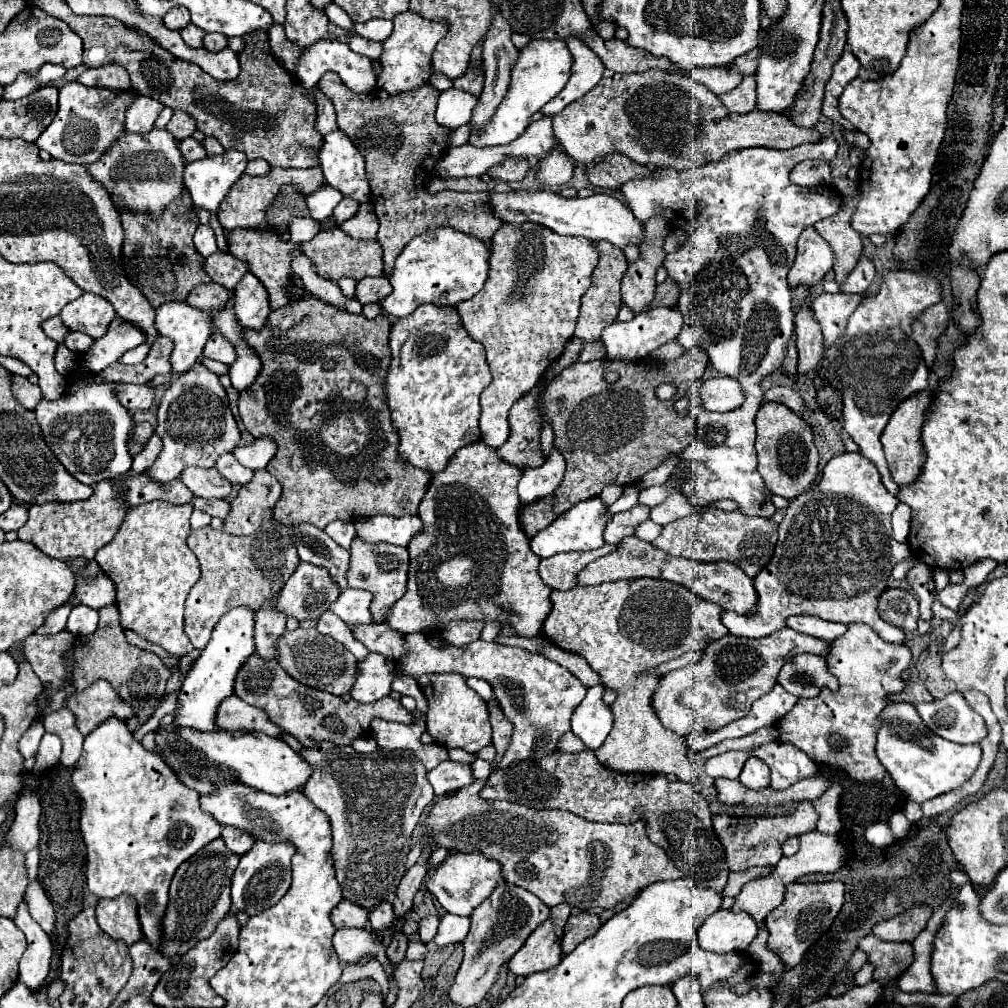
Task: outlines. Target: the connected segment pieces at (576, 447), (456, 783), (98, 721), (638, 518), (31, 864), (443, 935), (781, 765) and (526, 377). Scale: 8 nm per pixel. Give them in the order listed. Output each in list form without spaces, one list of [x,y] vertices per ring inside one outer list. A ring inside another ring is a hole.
[[[691,348],[685,352],[683,358],[679,360],[671,360],[665,362],[665,366],[661,370],[649,370],[649,366],[645,364],[645,360],[639,362],[585,362],[585,364],[571,364],[567,366],[557,378],[553,378],[551,382],[547,382],[545,390],[539,394],[539,414],[543,424],[551,424],[553,426],[553,434],[555,434],[555,446],[557,450],[563,454],[565,458],[565,476],[561,486],[547,494],[545,498],[525,504],[521,508],[521,526],[523,532],[527,534],[527,538],[533,538],[539,530],[543,530],[545,526],[549,526],[555,518],[559,518],[563,512],[567,512],[569,508],[573,508],[577,502],[581,500],[589,500],[599,496],[599,492],[609,486],[629,486],[635,484],[643,474],[647,474],[649,470],[657,468],[671,452],[681,452],[687,448],[687,444],[695,438],[695,420],[691,416],[681,416],[679,412],[675,412],[673,404],[677,398],[685,396],[689,390],[689,384],[693,384],[695,380],[699,380],[707,368],[707,354],[701,348]],[[615,370],[619,372],[619,382],[615,384],[607,384],[603,382],[603,374]],[[663,382],[671,382],[677,386],[677,394],[669,400],[657,400],[655,396],[655,388]]]
[[[441,762],[435,770],[429,772],[429,782],[435,790],[435,796],[443,796],[455,790],[461,790],[469,784],[473,784],[471,778],[471,766],[459,764],[459,762]]]
[[[103,680],[95,682],[87,690],[83,690],[83,694],[75,692],[75,694],[67,696],[65,706],[75,714],[75,718],[77,718],[75,724],[79,728],[79,732],[83,732],[85,736],[89,732],[93,732],[97,726],[101,726],[111,716],[125,720],[137,712],[135,708],[123,706],[123,700]]]
[[[637,504],[631,510],[613,514],[605,526],[605,534],[603,534],[605,542],[617,546],[625,536],[633,534],[637,524],[645,522],[647,518],[649,518],[649,506],[641,506],[641,504]]]
[[[33,848],[27,852],[27,874],[29,874],[29,880],[35,880],[37,878],[37,866],[39,866],[39,850]]]
[[[445,914],[441,918],[439,930],[433,938],[437,946],[447,946],[447,944],[459,944],[467,936],[469,930],[469,918],[465,916],[455,916],[455,914]]]
[[[771,742],[763,744],[753,752],[753,756],[761,758],[771,768],[771,786],[775,790],[785,790],[799,782],[801,778],[807,778],[811,774],[817,774],[817,766],[813,760],[803,754],[803,750],[797,750],[791,742]]]
[[[501,226],[491,242],[491,274],[485,282],[483,290],[475,294],[475,298],[459,302],[457,312],[463,320],[465,330],[477,338],[485,346],[487,364],[493,374],[493,382],[481,394],[481,418],[479,428],[483,434],[483,442],[491,448],[499,448],[509,434],[507,412],[509,408],[529,394],[537,382],[545,376],[551,362],[559,360],[565,350],[565,344],[573,338],[579,300],[591,284],[591,274],[595,270],[595,262],[599,254],[595,254],[593,242],[585,238],[559,238],[559,234],[551,234],[545,226]]]

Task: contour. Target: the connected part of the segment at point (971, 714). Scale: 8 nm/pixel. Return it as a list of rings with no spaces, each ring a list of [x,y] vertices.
[[[951,692],[929,704],[917,704],[917,710],[923,722],[945,740],[957,744],[979,744],[987,736],[985,720],[969,708],[959,692]]]

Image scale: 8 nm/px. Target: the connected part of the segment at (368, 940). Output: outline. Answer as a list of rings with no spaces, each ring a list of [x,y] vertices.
[[[341,928],[333,936],[333,948],[341,962],[355,962],[355,958],[372,955],[383,965],[386,973],[391,973],[391,963],[386,955],[385,945],[363,928]]]

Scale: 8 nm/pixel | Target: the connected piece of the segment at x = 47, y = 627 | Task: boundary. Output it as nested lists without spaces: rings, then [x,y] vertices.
[[[67,604],[55,608],[55,612],[51,612],[51,614],[47,616],[45,624],[39,626],[39,628],[35,630],[35,634],[39,634],[39,636],[53,636],[53,634],[63,632],[63,630],[65,630],[65,624],[67,624],[69,612],[71,612],[71,606],[67,606]]]

